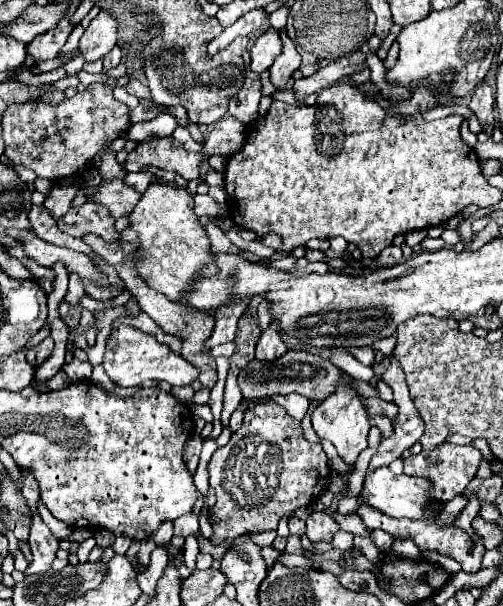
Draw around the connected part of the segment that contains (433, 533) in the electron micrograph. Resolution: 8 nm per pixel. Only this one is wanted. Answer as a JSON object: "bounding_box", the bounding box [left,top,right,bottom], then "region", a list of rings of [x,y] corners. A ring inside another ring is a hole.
{"bounding_box":[356,495,486,573],"region":[[[358,495],[358,503],[360,503],[360,507],[358,507],[356,513],[362,517],[362,521],[364,521],[366,527],[370,527],[370,529],[384,529],[384,531],[388,531],[388,533],[394,535],[394,537],[398,537],[398,535],[400,535],[400,537],[412,537],[414,543],[420,547],[420,551],[426,551],[426,549],[442,551],[442,553],[454,557],[454,559],[462,565],[462,571],[466,571],[466,573],[476,573],[476,571],[482,569],[482,555],[484,555],[484,551],[486,551],[484,545],[482,545],[482,541],[470,537],[470,535],[468,535],[466,531],[462,531],[460,527],[454,527],[454,525],[450,525],[450,527],[440,527],[438,523],[432,523],[432,521],[392,519],[392,517],[388,517],[388,515],[382,515],[382,513],[376,511],[374,507],[370,507],[368,503],[364,503],[360,495]]]}

